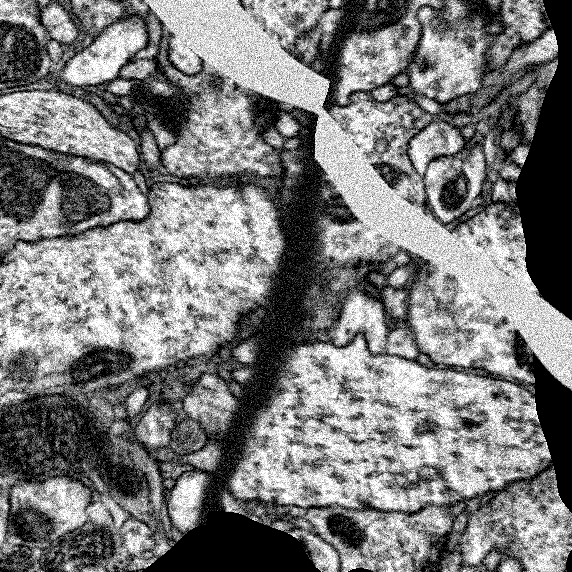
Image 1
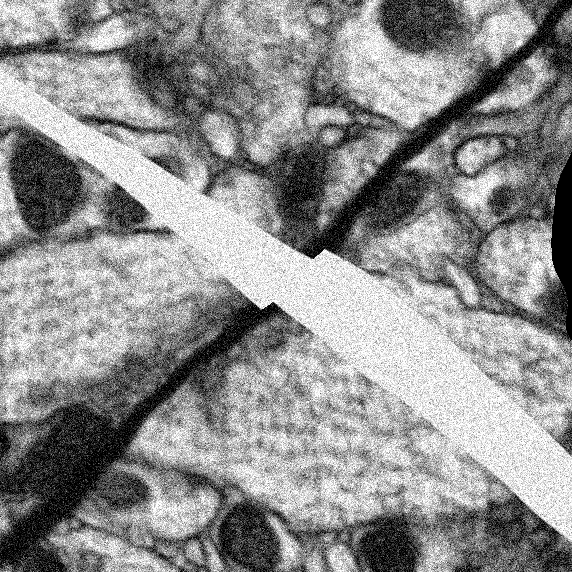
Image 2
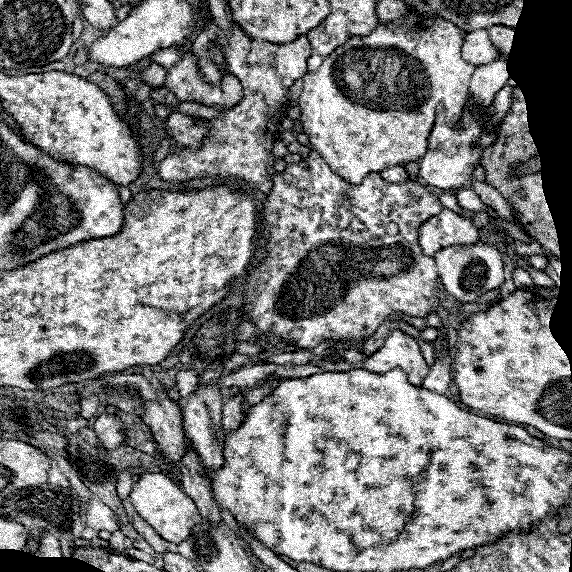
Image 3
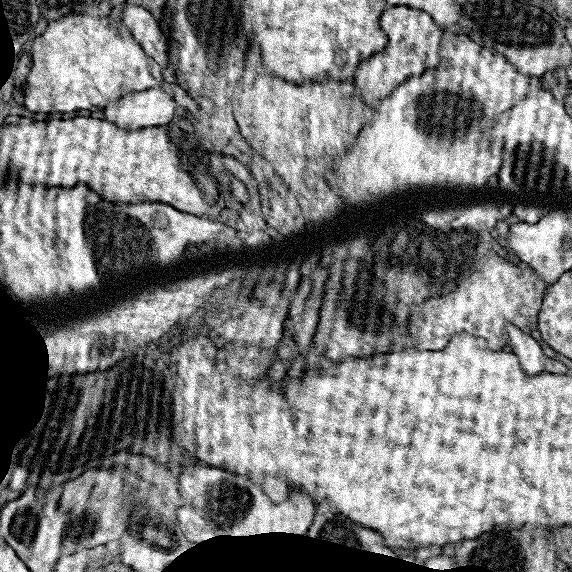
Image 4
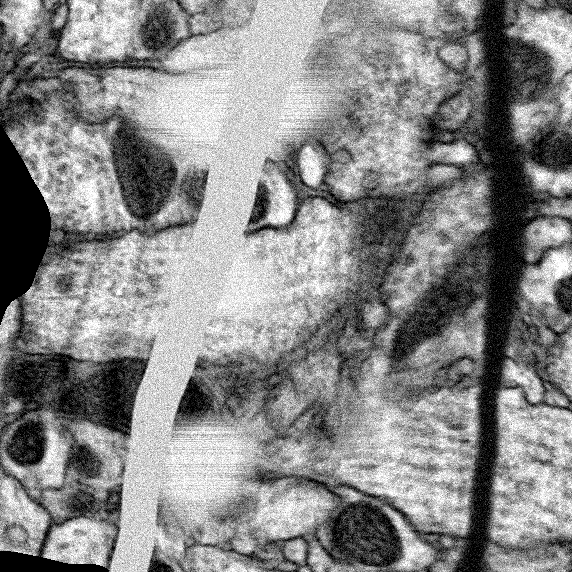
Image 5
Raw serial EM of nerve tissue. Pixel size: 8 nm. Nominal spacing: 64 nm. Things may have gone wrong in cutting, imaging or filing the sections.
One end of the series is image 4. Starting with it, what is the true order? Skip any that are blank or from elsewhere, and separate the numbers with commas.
4, 2, 5, 1, 3

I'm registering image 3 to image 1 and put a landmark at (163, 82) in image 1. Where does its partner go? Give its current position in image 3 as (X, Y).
(187, 75)

